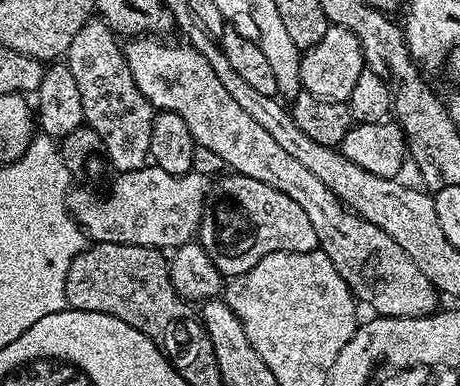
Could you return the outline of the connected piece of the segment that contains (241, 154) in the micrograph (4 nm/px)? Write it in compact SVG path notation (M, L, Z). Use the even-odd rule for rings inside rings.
M152 35L139 36L130 39L123 48L125 61L131 70L131 78L135 78L135 86L139 86L143 98L147 98L147 102L153 105L154 109L179 114L179 118L187 122L187 130L193 135L194 145L207 146L207 150L219 154L222 165L229 167L230 164L233 167L230 169L236 175L255 178L255 182L263 182L287 194L291 202L299 202L299 206L303 206L303 214L307 214L311 226L315 226L315 238L320 251L325 252L327 258L331 258L331 266L335 266L335 270L339 270L341 277L349 283L349 290L354 297L362 305L365 303L367 307L374 308L372 311L376 315L411 318L430 316L432 312L438 311L437 289L433 287L427 274L423 274L419 266L411 262L403 246L399 246L399 242L395 242L391 234L379 230L379 226L367 222L356 212L350 212L334 192L327 190L327 186L323 186L323 182L319 182L319 178L311 174L311 170L305 169L297 159L291 158L291 154L287 154L287 150L283 150L283 146L279 146L279 142L275 142L275 138L271 138L271 134L267 134L267 130L263 130L263 126L259 126L259 122L255 122L251 114L246 114L235 102L235 98L231 98L231 94L227 94L223 82L215 78L215 70L211 70L203 54L189 47L188 43L164 44L161 40L164 39L154 38Z

